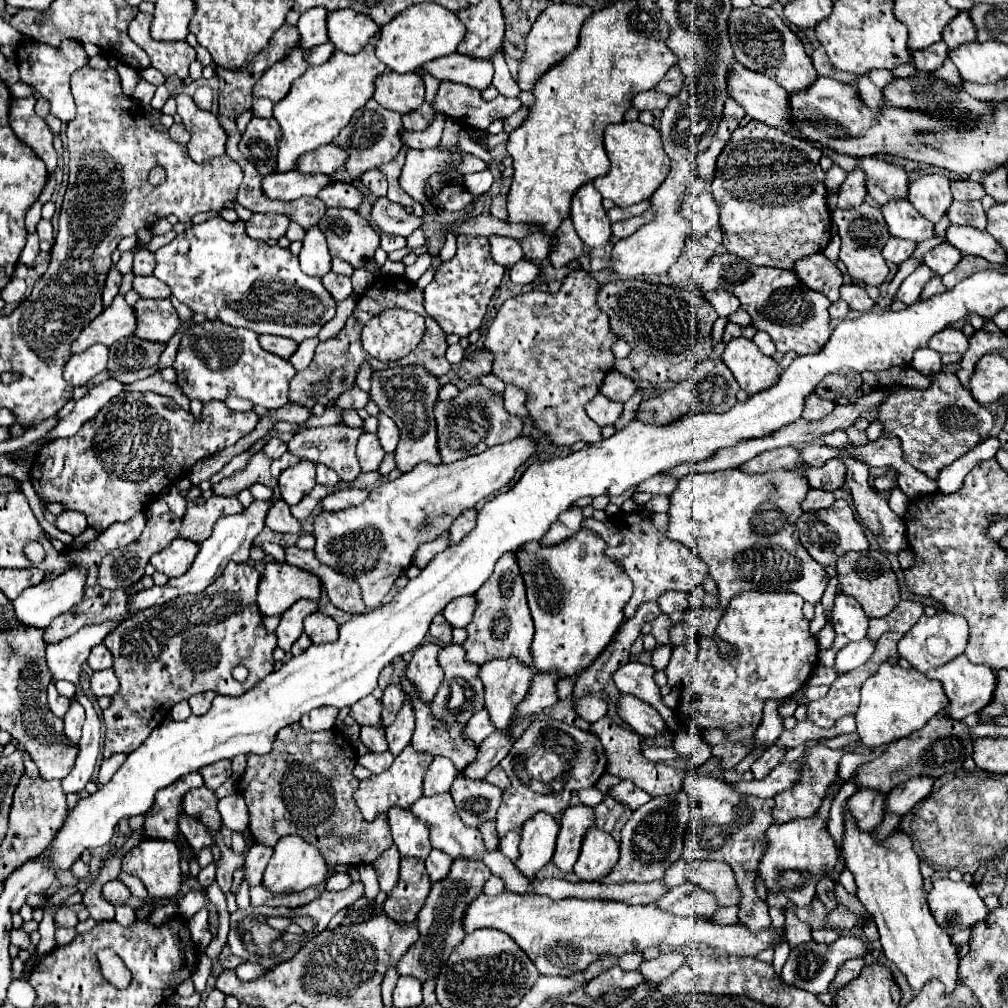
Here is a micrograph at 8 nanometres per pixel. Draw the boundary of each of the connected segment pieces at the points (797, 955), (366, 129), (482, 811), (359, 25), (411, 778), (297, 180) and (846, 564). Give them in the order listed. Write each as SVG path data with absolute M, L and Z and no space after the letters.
M850 934L840 936L830 946L828 944L816 944L814 940L810 940L810 942L800 944L800 946L790 950L790 956L782 968L782 982L818 996L822 992L828 992L828 986L834 980L836 968L840 968L852 956L866 956L866 954L868 954L868 948L862 944L862 940L856 936L850 936Z
M370 98L364 104L364 108L360 108L356 112L356 116L352 116L352 120L342 128L342 132L334 140L338 146L348 150L348 158L346 158L348 174L352 178L360 178L360 174L364 170L380 168L382 164L396 158L396 154L400 152L400 146L402 146L400 132L402 132L402 114L392 112L392 110L376 104L376 100Z
M456 778L450 788L450 794L454 798L462 822L474 828L486 820L496 818L496 810L502 798L502 790L488 784L486 780L474 782L466 778Z
M338 10L328 14L328 38L338 50L346 54L360 52L378 30L380 28L372 18L352 10Z
M408 746L404 748L404 752L396 756L394 764L388 770L384 770L382 774L372 774L370 778L362 780L358 790L354 792L354 800L364 820L374 820L380 812L388 812L392 806L410 808L422 796L422 778L430 762L432 756L428 756L426 752L416 752L412 746Z
M296 170L284 174L272 174L264 178L262 190L272 200L298 200L300 196L316 196L324 186L332 182L330 176L304 176Z
M864 550L864 552L848 552L840 556L836 562L836 576L838 576L838 588L854 596L862 610L868 616L886 616L892 612L892 608L900 602L900 590L896 584L896 574L890 568L890 562L882 550Z

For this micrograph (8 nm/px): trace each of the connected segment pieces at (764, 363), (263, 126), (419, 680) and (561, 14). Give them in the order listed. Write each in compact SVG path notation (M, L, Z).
M734 338L728 342L722 362L730 368L736 382L748 396L768 390L780 380L778 364L770 356L762 354L758 346L746 338Z
M252 116L246 130L242 132L240 152L246 160L250 160L262 176L272 174L276 168L276 140L280 128L274 118L260 118Z
M432 642L422 644L414 652L414 656L408 664L408 670L406 670L408 680L416 688L420 700L424 700L426 704L432 702L432 698L436 696L436 690L442 682L442 668L436 660L438 650L440 650L438 644L432 644Z
M554 4L546 8L538 18L532 30L526 36L526 50L518 68L518 86L520 90L532 90L536 80L554 64L558 64L566 54L570 54L578 44L578 34L582 22L592 14L588 6L572 6L572 4Z

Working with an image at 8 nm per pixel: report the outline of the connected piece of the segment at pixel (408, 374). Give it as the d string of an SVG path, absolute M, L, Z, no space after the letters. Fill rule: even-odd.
M394 366L380 372L372 372L370 400L378 404L380 412L390 416L400 428L400 442L394 452L396 468L400 472L410 472L420 462L440 464L440 454L436 448L436 420L432 414L434 402L438 398L440 382L436 376L426 372L422 366Z

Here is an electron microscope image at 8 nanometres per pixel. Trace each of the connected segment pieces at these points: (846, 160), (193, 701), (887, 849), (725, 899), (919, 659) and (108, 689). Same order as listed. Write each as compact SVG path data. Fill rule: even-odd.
M824 150L836 164L840 164L846 172L850 172L856 166L862 166L866 172L866 188L868 194L878 202L886 204L892 198L906 198L908 196L908 176L904 168L894 166L886 160L880 160L876 156L866 156L866 158L852 158L844 154L836 154L832 150Z
M204 692L204 694L196 694L196 696L192 696L190 700L188 700L188 704L190 704L190 708L192 708L192 714L206 714L208 710L210 710L210 704L212 704L212 700L214 700L214 696L216 696L216 692Z
M844 812L844 860L846 868L854 874L858 892L856 896L868 908L874 924L880 932L882 952L886 958L898 966L898 970L908 980L912 994L916 996L928 980L940 980L950 996L958 984L958 946L952 938L936 924L924 900L924 878L918 870L918 854L912 848L910 836L894 832L884 842L878 842L872 832L860 832L848 812Z
M698 860L698 862L690 862L688 868L690 868L688 882L696 884L698 888L704 888L706 892L712 892L716 900L720 900L720 906L738 904L740 892L736 888L734 872L726 862Z
M938 612L934 616L922 616L898 642L898 652L902 658L906 658L914 670L926 674L928 670L934 670L938 666L948 664L956 656L960 656L968 642L968 624L962 616Z
M102 670L102 672L94 672L90 678L90 688L92 692L100 698L100 696L114 696L118 692L118 678L114 676L114 670Z

